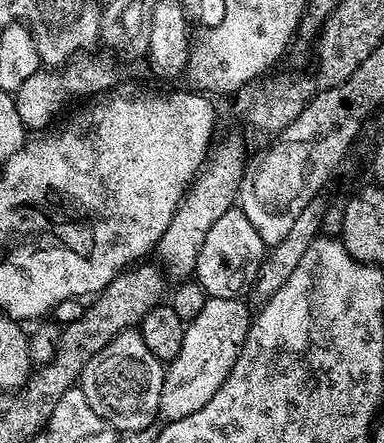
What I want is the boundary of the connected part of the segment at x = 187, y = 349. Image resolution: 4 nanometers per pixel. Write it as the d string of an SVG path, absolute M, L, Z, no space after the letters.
M208 297L198 317L186 326L180 353L167 366L161 389L159 416L165 421L191 416L212 399L239 359L252 322L246 301Z

